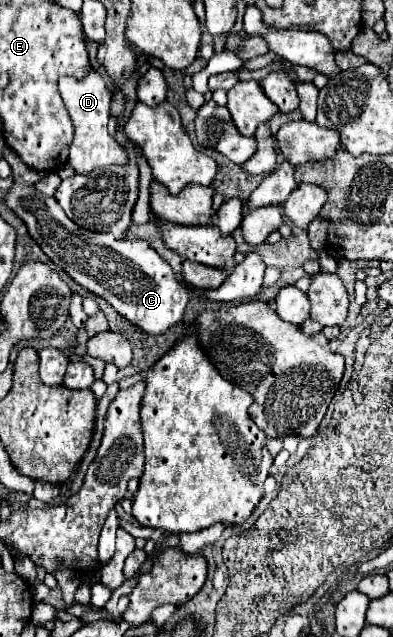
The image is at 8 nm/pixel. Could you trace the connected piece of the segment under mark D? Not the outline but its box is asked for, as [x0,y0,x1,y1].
[58,70,128,174]

